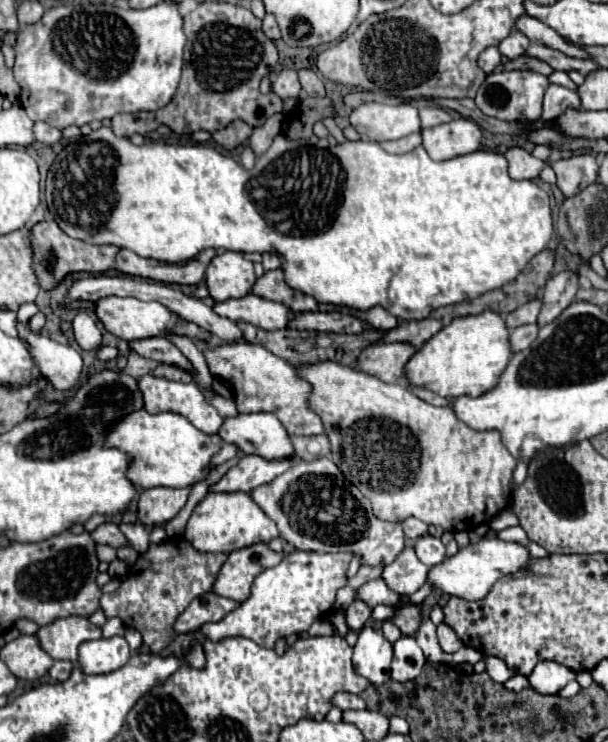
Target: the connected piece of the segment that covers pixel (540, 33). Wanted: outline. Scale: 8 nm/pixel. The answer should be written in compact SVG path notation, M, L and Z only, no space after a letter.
M522 15L518 21L516 21L516 29L522 31L528 39L532 41L538 41L542 45L548 45L548 47L554 47L570 57L580 57L580 59L588 59L590 55L582 49L582 47L576 47L572 43L568 43L566 39L562 39L552 27L544 25L542 21L530 17L530 15Z

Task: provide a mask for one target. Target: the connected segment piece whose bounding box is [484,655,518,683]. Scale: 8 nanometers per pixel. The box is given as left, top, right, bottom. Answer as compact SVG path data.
M484 655L484 663L486 663L486 673L496 681L496 683L504 683L508 679L512 679L514 675L518 675L516 669L510 669L502 659L498 657L486 657Z

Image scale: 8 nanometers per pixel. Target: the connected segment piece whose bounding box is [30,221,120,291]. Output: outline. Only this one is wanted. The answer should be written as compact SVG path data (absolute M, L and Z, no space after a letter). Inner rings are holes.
M40 221L30 227L30 247L32 247L32 269L38 281L38 287L52 291L66 275L70 273L104 273L114 267L114 257L120 251L116 245L90 245L78 239L68 237L56 221Z

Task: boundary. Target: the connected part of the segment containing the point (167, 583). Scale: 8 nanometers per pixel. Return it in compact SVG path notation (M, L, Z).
M170 539L160 545L152 543L150 549L138 557L120 589L102 595L100 607L108 619L118 617L126 627L138 629L144 637L144 645L152 653L160 653L174 639L172 625L176 617L190 605L194 597L212 591L216 575L226 557L226 553L202 553L186 539Z

